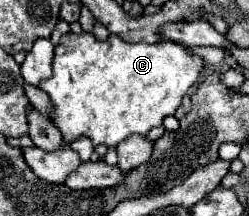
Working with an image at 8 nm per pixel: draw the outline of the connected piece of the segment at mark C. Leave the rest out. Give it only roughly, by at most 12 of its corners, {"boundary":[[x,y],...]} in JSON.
{"boundary":[[63,35],[39,87],[67,145],[117,147],[205,65],[175,41]]}

